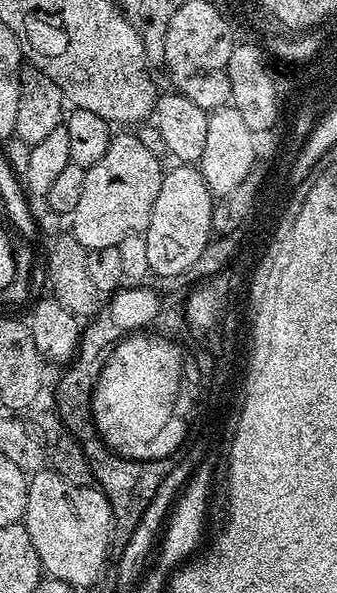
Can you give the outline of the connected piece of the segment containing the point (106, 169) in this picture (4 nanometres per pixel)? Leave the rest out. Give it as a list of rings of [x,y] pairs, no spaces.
[[[123,130],[112,135],[105,158],[97,162],[85,174],[85,191],[77,210],[69,214],[69,232],[88,250],[114,248],[125,238],[146,233],[149,218],[153,214],[153,202],[157,202],[157,190],[165,175],[160,157],[141,143],[138,134]]]

